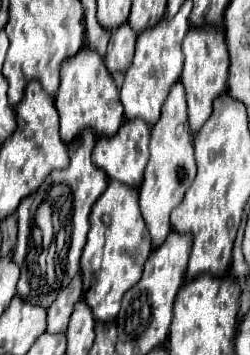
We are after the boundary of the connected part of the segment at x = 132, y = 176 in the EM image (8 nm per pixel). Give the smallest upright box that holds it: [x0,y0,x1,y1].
[93,119,151,189]

